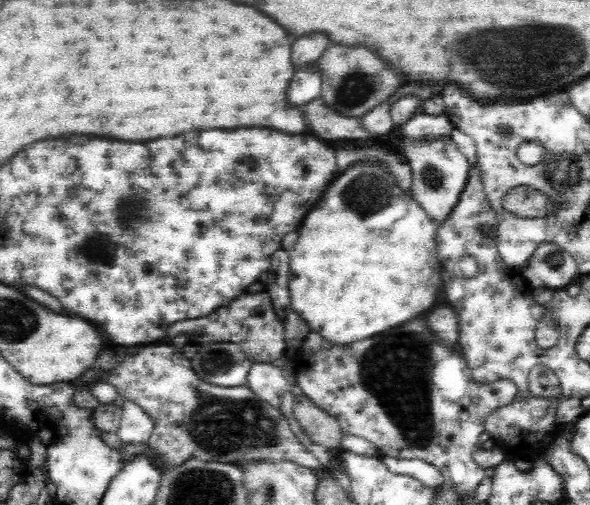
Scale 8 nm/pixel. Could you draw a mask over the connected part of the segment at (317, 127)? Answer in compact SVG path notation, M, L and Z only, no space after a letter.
M321 98L311 100L305 108L307 118L311 118L309 130L327 142L363 140L371 138L371 133L361 125L361 119L341 115L331 110Z

